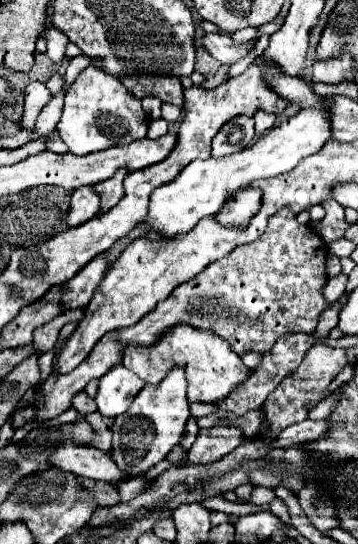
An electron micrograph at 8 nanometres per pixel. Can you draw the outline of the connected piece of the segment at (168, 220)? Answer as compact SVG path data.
M317 106L317 110L301 110L289 118L285 118L279 126L271 128L267 134L257 138L251 146L243 148L225 158L207 158L193 160L187 164L177 180L157 188L151 194L149 216L141 226L159 232L165 238L189 232L203 216L215 214L229 194L239 190L241 186L249 186L255 180L271 178L293 170L299 160L315 154L329 140L329 106Z

